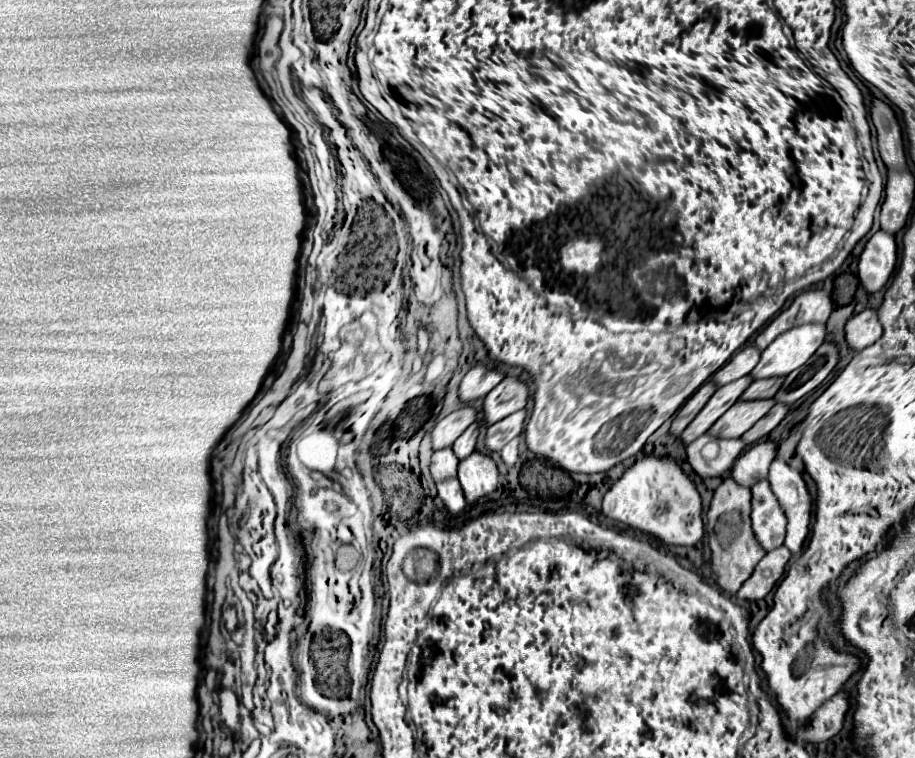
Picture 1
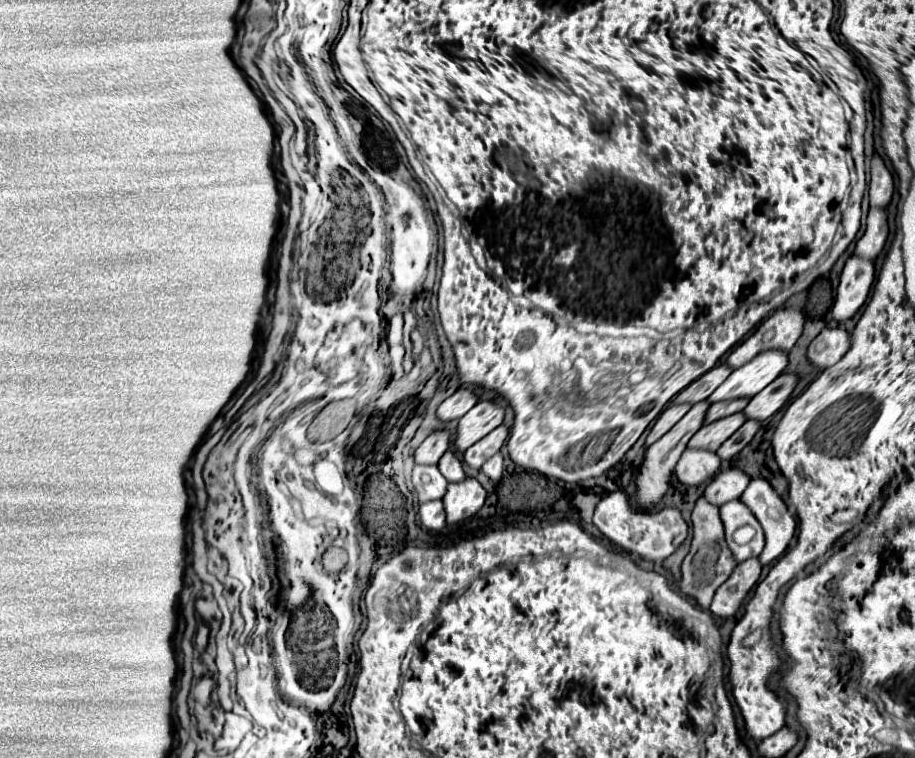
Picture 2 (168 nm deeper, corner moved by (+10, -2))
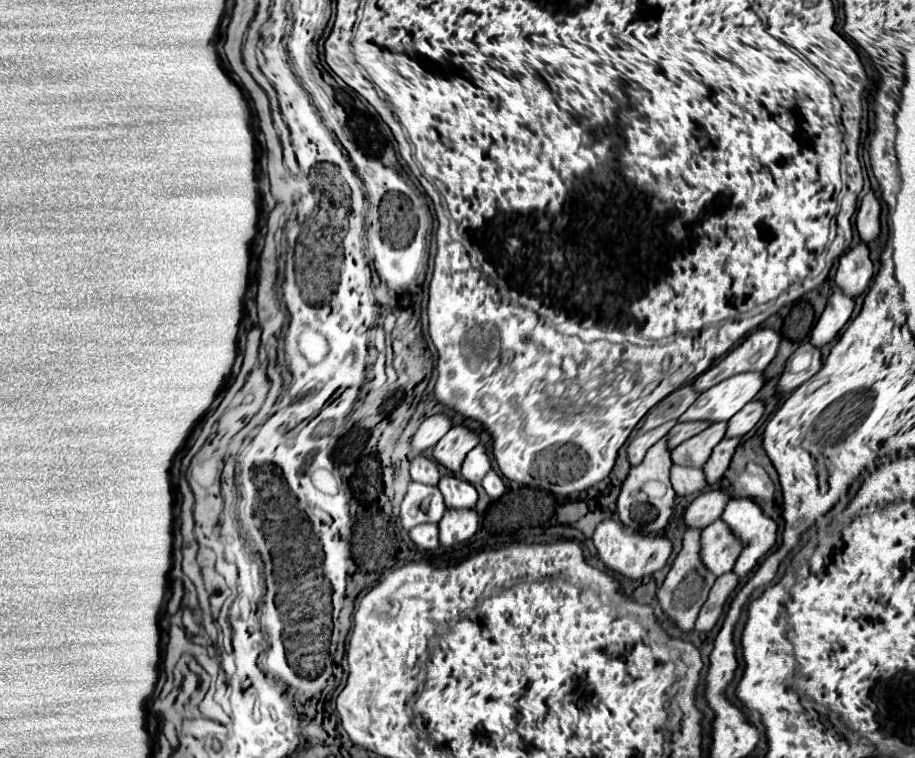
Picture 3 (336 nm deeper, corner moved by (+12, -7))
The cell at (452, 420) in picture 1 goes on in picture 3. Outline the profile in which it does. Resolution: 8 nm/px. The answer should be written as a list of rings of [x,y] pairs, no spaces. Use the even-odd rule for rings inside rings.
[[[418,455],[418,457],[414,457],[414,461],[410,465],[410,477],[412,477],[412,481],[418,481],[424,485],[436,485],[440,479],[440,471],[432,459]]]

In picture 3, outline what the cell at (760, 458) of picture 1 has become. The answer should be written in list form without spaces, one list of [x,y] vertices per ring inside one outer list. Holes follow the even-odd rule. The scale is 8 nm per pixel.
[[[720,489],[706,491],[706,493],[698,495],[682,515],[682,521],[684,521],[686,529],[708,527],[710,523],[714,523],[722,515],[728,501],[730,501],[730,497]]]

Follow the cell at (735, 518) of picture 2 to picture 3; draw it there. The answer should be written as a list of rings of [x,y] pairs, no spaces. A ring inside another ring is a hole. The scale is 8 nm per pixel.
[[[720,519],[700,533],[700,559],[716,577],[732,571],[740,549],[740,541]]]

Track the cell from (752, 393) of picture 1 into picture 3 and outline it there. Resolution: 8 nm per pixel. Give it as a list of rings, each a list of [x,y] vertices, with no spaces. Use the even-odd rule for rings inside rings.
[[[692,421],[692,423],[676,423],[676,425],[670,429],[670,433],[666,435],[666,439],[668,439],[668,449],[672,451],[672,449],[674,449],[674,447],[678,447],[682,441],[686,441],[686,439],[694,437],[696,433],[704,431],[708,425],[710,425],[710,423],[704,423],[704,421]]]

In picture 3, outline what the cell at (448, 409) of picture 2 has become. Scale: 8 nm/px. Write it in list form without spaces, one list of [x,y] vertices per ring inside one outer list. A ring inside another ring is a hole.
[[[444,413],[428,417],[412,437],[412,443],[410,443],[412,451],[416,455],[420,455],[420,453],[432,449],[442,439],[442,435],[450,431],[450,427],[452,427],[452,423]]]

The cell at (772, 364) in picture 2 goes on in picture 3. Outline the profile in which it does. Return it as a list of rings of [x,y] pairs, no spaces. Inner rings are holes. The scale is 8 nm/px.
[[[740,373],[698,395],[698,399],[678,417],[678,421],[728,421],[764,385],[762,373]]]

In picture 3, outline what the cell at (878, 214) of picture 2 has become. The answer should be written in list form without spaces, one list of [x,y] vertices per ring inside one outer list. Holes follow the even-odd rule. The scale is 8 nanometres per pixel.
[[[860,243],[840,257],[840,265],[834,277],[834,287],[848,297],[858,297],[868,287],[872,273],[874,271],[872,271],[868,247]]]

